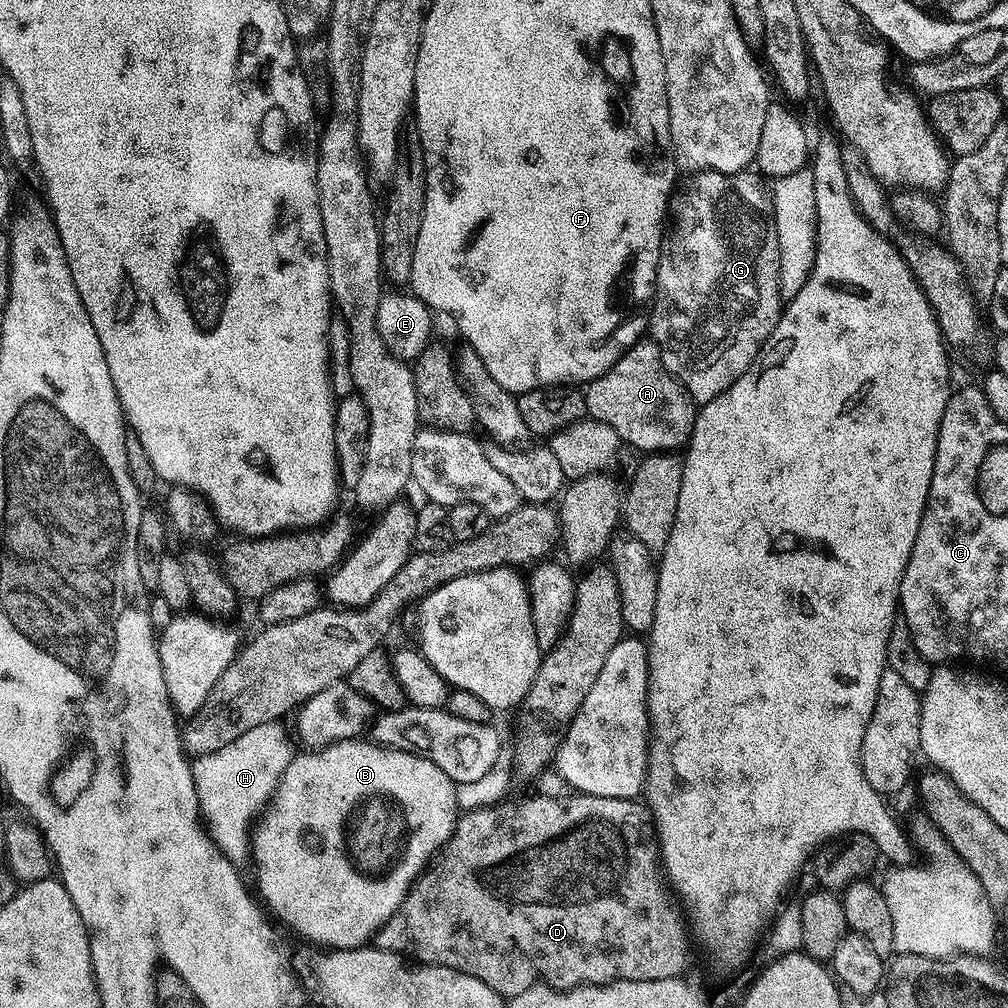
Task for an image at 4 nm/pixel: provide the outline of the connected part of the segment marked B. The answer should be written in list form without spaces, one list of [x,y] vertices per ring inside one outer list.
[[[364,738],[343,740],[337,744],[329,744],[326,748],[310,750],[302,754],[304,755],[293,755],[286,774],[282,774],[280,785],[276,787],[276,793],[272,796],[266,813],[254,830],[254,865],[256,864],[258,870],[256,876],[260,882],[258,896],[273,917],[278,916],[298,935],[305,936],[316,944],[325,944],[323,946],[325,949],[363,948],[375,937],[376,931],[398,910],[398,906],[412,888],[413,881],[450,838],[458,819],[456,784],[442,770],[438,770],[434,762],[425,760],[423,756],[413,751],[402,752],[393,748],[382,748],[374,742],[367,744]]]

